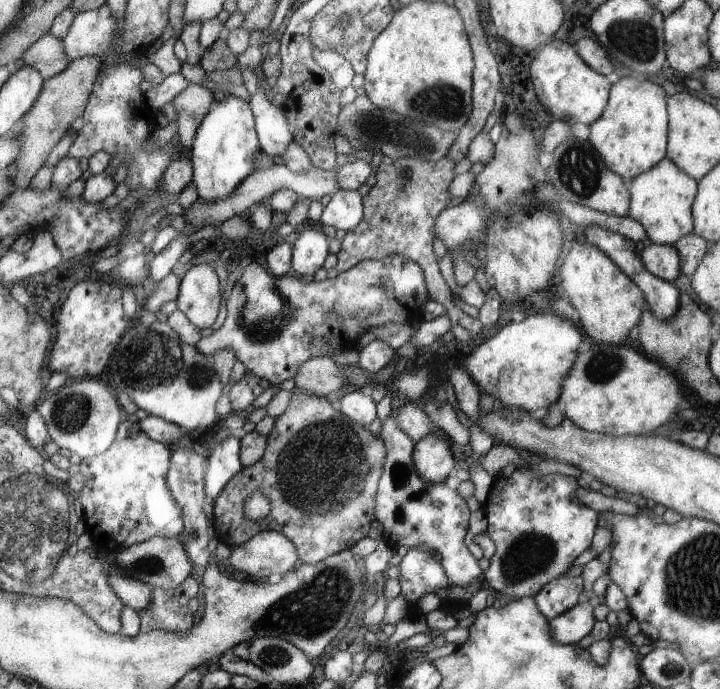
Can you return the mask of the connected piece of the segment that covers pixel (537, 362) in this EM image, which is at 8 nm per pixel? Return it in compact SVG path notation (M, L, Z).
M551 312L547 314L532 314L522 322L508 322L502 326L494 336L478 344L469 354L463 354L459 363L470 374L470 378L478 384L482 392L494 396L498 403L511 408L520 408L528 413L537 408L550 407L554 404L563 392L563 384L567 382L572 367L575 366L578 356L576 348L582 342L582 336L578 328L568 320L560 318L560 314Z

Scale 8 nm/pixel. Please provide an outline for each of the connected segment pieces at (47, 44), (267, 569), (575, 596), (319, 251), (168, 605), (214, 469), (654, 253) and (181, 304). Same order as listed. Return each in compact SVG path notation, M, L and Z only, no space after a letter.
M48 33L26 50L21 63L30 64L32 68L38 69L46 82L66 70L70 64L70 58L64 54L62 41Z
M260 531L240 546L227 550L228 566L246 572L255 580L266 580L270 574L281 574L300 564L293 540L276 531Z
M581 575L576 578L561 576L551 580L535 596L540 612L550 622L555 616L574 608L583 599L582 590L587 587Z
M320 227L307 229L292 238L292 268L302 277L322 268L328 256L328 240Z
M188 578L176 588L164 590L153 588L152 602L138 610L142 633L155 630L188 632L194 626L194 618L188 610L190 598L200 592L200 584L196 578Z
M238 429L232 436L218 442L213 451L209 451L208 470L204 475L207 480L208 498L215 500L226 483L242 470L240 440L245 434L243 429Z
M652 243L645 247L641 253L640 258L646 270L666 282L674 282L674 278L682 271L681 257L674 245Z
M201 263L191 267L180 281L177 308L203 330L216 321L221 297L216 269Z

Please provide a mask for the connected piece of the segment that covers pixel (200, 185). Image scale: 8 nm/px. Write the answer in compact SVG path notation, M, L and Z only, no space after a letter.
M234 95L215 104L200 122L191 146L190 157L194 165L192 184L199 198L210 204L226 200L231 192L256 170L255 157L260 150L251 104Z

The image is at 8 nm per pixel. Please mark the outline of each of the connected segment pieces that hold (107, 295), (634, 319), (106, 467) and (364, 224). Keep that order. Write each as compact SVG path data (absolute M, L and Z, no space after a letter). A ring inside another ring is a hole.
M80 281L70 291L60 315L56 320L56 340L52 342L51 359L47 372L64 373L68 380L93 378L102 374L106 364L119 346L120 334L126 334L126 316L122 310L122 300L118 300L116 282Z
M588 242L575 244L566 254L564 264L561 264L558 273L558 279L556 284L562 285L564 295L580 314L580 326L584 328L584 332L587 332L590 338L598 340L599 343L624 345L624 340L628 338L630 330L638 325L643 316L642 310L646 304L644 294L642 294L643 289L603 249Z
M130 418L120 423L115 442L106 452L82 459L80 471L86 478L84 488L78 493L83 508L83 520L86 523L85 532L91 535L95 548L113 552L122 547L130 547L153 536L177 537L185 527L183 508L171 494L167 484L167 472L171 468L173 447L160 441L152 440L143 430L138 420Z
M386 155L378 157L376 163L378 164L375 173L376 184L362 197L364 206L362 222L347 230L340 251L336 254L335 268L341 273L366 259L380 260L395 254L407 256L423 267L430 298L447 308L447 312L452 314L454 320L456 318L454 312L458 312L453 303L454 294L438 270L436 254L430 242L434 240L436 219L448 208L452 200L448 188L454 178L456 163L445 156L434 162L420 156L394 160Z

